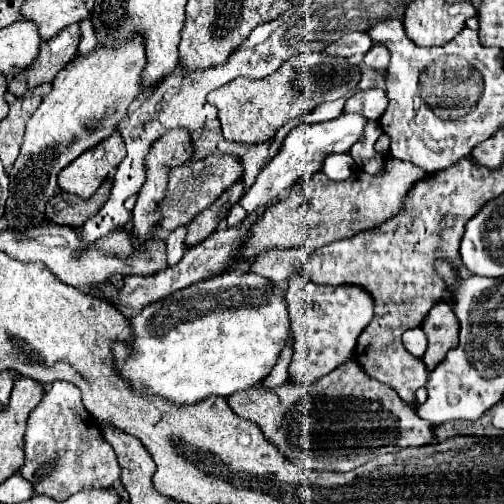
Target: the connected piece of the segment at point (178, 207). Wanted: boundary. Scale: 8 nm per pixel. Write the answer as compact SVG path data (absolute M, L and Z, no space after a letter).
M222 154L222 156L208 156L202 160L192 160L186 162L170 172L170 182L168 182L168 192L166 198L162 200L162 230L176 230L180 226L186 226L198 216L202 210L206 210L212 202L220 198L220 194L230 188L234 182L238 182L244 176L242 162L234 154Z

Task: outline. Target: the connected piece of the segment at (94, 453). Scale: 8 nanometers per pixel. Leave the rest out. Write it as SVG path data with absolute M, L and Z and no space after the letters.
M54 382L40 404L30 412L26 428L26 460L18 474L26 478L36 494L64 502L76 492L114 486L120 466L112 446L104 440L96 420L82 406L80 390L68 382Z

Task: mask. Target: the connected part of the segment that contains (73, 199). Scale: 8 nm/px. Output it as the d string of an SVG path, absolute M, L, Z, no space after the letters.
M108 180L88 200L82 200L74 194L58 192L46 204L46 220L50 224L58 224L58 226L82 228L86 224L86 220L90 220L102 208L102 204L108 200L108 194L110 194Z

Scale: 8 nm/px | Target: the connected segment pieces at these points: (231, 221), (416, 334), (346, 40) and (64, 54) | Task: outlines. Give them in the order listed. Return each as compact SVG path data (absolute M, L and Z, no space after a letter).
M234 204L234 208L230 210L230 214L228 214L228 218L226 218L226 222L228 222L228 228L242 224L246 216L248 216L248 212L246 212L246 210L244 210L240 204Z
M420 328L406 330L404 336L402 336L402 340L404 340L406 350L408 350L414 358L422 358L422 356L424 356L424 352L426 352L426 336L424 336L424 332L422 332Z
M352 32L352 34L344 34L338 42L330 44L326 48L326 52L330 56L342 56L342 58L352 58L358 56L362 58L370 48L372 48L372 38L364 32Z
M70 24L66 26L56 38L46 40L40 48L38 62L34 62L26 72L14 76L10 80L10 92L14 96L24 96L26 90L34 90L40 84L52 82L54 76L76 56L80 44L80 26Z

